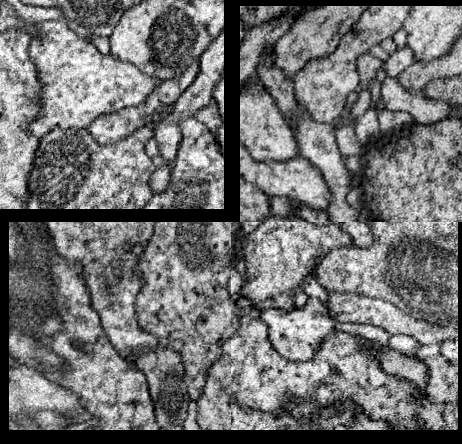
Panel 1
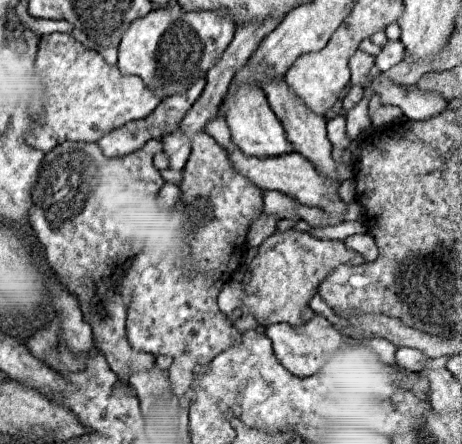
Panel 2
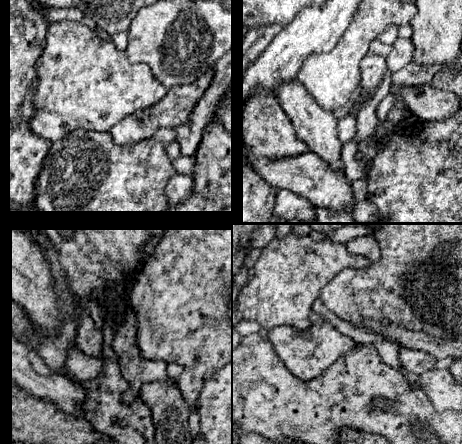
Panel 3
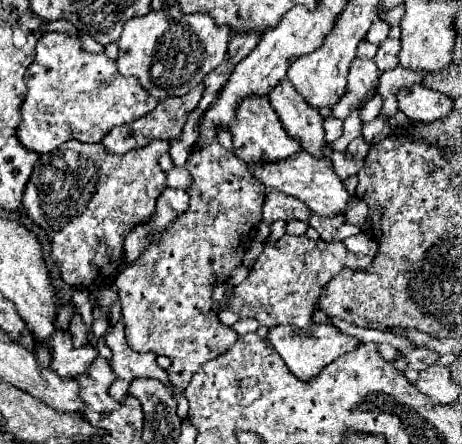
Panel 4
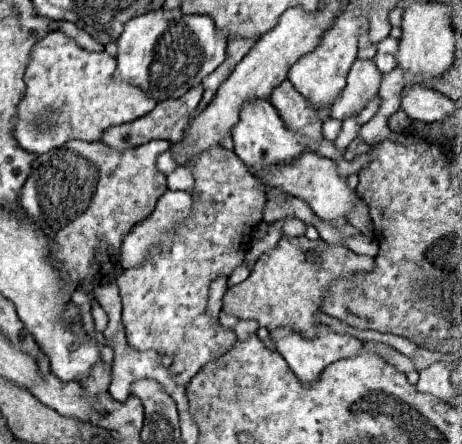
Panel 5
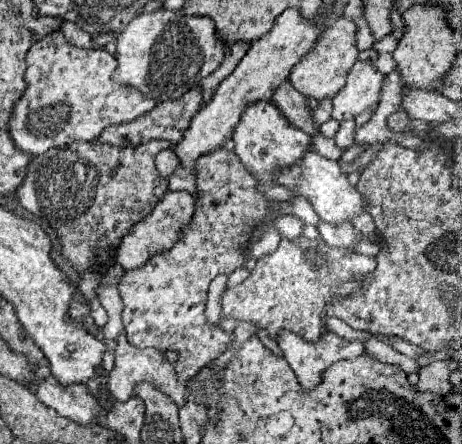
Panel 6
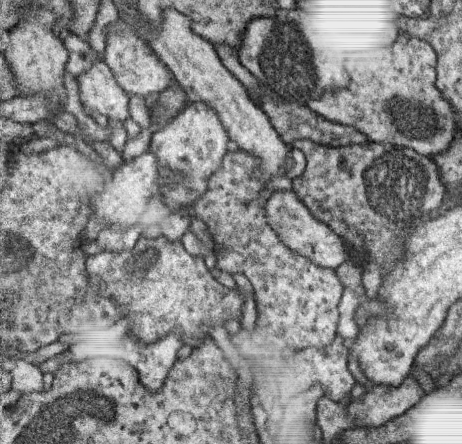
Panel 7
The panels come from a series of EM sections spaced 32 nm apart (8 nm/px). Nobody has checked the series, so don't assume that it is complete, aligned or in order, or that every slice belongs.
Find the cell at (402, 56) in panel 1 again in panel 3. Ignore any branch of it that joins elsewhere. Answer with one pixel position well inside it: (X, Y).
(402, 51)

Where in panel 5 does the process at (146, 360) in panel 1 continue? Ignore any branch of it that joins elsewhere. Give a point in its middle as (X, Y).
(161, 434)

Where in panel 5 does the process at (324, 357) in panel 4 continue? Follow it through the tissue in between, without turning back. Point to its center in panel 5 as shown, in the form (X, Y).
(308, 359)

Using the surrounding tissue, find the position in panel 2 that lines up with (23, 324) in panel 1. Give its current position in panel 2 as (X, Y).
(14, 338)

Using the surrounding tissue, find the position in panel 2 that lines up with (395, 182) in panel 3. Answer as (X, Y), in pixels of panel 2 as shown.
(384, 182)

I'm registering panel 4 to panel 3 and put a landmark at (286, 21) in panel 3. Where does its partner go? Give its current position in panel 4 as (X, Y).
(275, 21)

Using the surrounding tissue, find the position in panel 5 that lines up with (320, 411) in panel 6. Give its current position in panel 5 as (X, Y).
(320, 411)

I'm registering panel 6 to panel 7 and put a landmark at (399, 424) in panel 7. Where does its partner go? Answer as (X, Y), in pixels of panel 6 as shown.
(62, 424)

